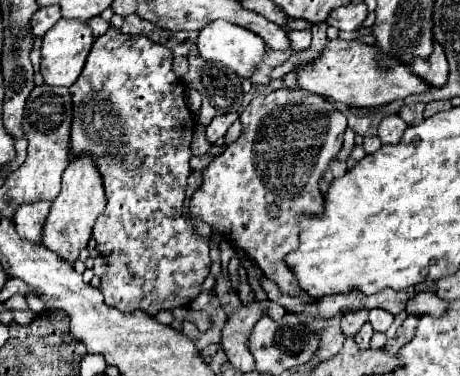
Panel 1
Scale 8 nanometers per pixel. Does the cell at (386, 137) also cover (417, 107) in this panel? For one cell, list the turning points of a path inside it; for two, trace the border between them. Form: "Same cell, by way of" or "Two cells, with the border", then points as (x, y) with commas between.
Two cells, with the border (398, 113), (398, 115), (408, 124), (408, 126)

